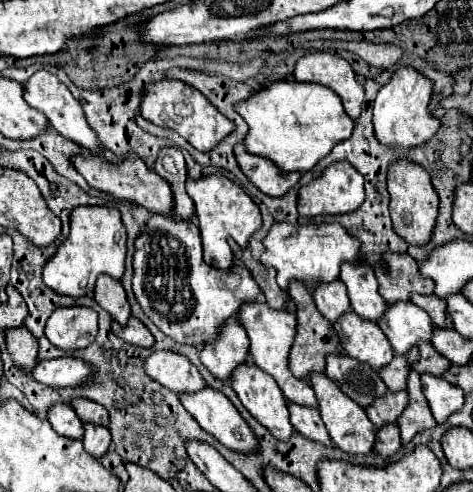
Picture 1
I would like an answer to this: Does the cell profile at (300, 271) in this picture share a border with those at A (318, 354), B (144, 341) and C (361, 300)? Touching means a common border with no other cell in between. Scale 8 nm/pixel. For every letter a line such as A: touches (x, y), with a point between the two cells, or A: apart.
A: touches (299, 280)
B: apart
C: touches (347, 261)

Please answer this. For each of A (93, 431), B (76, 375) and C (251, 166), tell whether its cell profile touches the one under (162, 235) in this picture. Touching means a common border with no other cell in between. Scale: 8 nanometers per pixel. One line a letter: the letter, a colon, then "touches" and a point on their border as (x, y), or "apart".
A: apart
B: apart
C: apart

